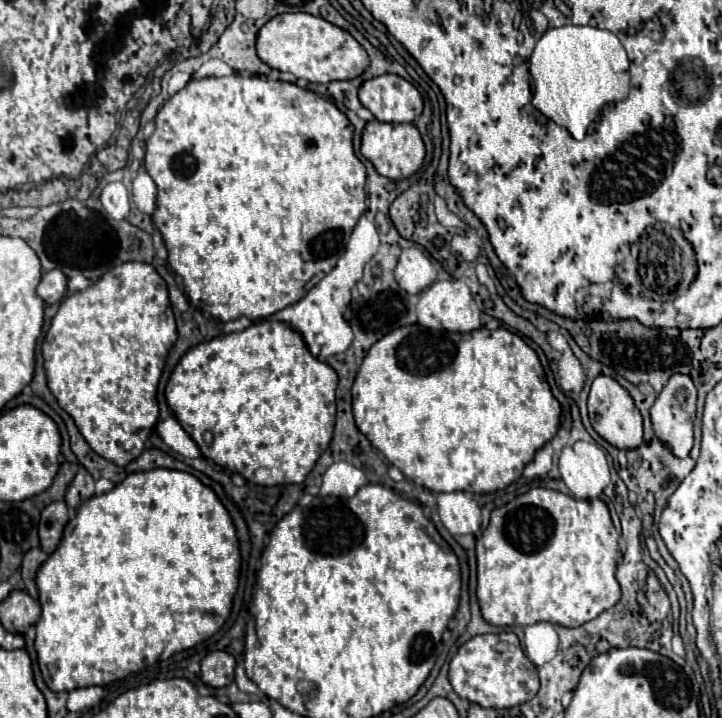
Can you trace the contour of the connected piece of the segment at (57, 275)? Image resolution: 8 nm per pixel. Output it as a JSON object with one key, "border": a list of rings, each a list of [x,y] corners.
{"border":[[[50,270],[42,276],[42,282],[36,288],[36,294],[46,302],[46,304],[56,304],[66,296],[68,288],[68,278],[62,274],[62,270]]]}

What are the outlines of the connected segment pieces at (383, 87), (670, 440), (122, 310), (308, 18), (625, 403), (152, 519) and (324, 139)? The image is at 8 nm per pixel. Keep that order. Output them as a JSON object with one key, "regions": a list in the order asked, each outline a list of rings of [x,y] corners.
{"regions":[[[[396,74],[366,80],[360,86],[360,102],[376,120],[390,124],[414,122],[424,108],[420,92]]],[[[672,374],[668,378],[666,386],[662,388],[662,392],[658,394],[654,406],[650,408],[650,416],[652,416],[652,426],[654,426],[656,436],[672,448],[672,454],[678,458],[688,456],[692,450],[692,444],[694,444],[692,424],[696,418],[696,386],[692,384],[690,376]]],[[[140,262],[116,266],[82,292],[68,296],[60,304],[50,324],[50,330],[42,342],[48,386],[58,404],[74,418],[90,448],[116,466],[126,466],[138,458],[138,454],[142,454],[146,448],[150,434],[154,432],[160,416],[156,388],[176,338],[178,332],[168,300],[168,286],[150,264]]],[[[306,12],[280,14],[268,20],[258,32],[256,48],[262,62],[270,68],[292,72],[298,80],[306,82],[326,84],[332,80],[352,80],[370,66],[370,56],[346,30]]],[[[596,376],[588,394],[588,414],[594,430],[612,446],[620,450],[638,448],[642,444],[642,416],[632,400],[632,396],[610,376]]],[[[168,468],[134,472],[110,492],[92,496],[78,508],[62,542],[36,576],[42,616],[34,648],[46,686],[54,692],[106,686],[204,642],[230,614],[240,564],[240,544],[228,510],[214,490],[190,472]]],[[[232,74],[232,76],[222,76],[222,78],[190,80],[180,92],[176,92],[174,96],[170,96],[170,98],[166,100],[166,104],[158,110],[154,124],[156,124],[156,128],[154,128],[154,132],[150,134],[150,138],[146,140],[146,160],[144,160],[148,174],[152,176],[152,180],[154,180],[156,186],[158,186],[158,206],[156,206],[154,216],[152,216],[152,222],[154,222],[154,226],[162,232],[164,244],[166,244],[166,248],[168,248],[168,264],[172,266],[172,270],[174,270],[176,274],[182,276],[182,280],[184,280],[184,290],[186,290],[186,294],[188,294],[188,298],[190,298],[190,302],[192,302],[194,306],[198,306],[202,312],[210,314],[212,318],[216,318],[216,320],[220,320],[220,322],[230,322],[230,320],[236,320],[236,318],[242,318],[242,316],[246,316],[246,318],[250,318],[250,320],[258,320],[258,318],[270,316],[270,314],[274,314],[274,312],[278,312],[278,310],[282,310],[282,308],[286,308],[286,306],[298,302],[312,286],[316,286],[316,284],[336,266],[338,258],[340,258],[340,256],[344,254],[344,250],[346,250],[346,242],[350,240],[350,234],[352,234],[352,230],[354,230],[358,218],[360,218],[360,216],[364,214],[364,210],[366,210],[366,190],[364,190],[364,188],[366,188],[366,168],[364,168],[364,164],[358,160],[358,156],[354,154],[354,146],[352,146],[354,126],[350,124],[350,120],[346,118],[346,114],[342,114],[332,102],[328,102],[328,100],[324,100],[324,98],[312,94],[312,92],[306,90],[306,88],[300,88],[300,86],[296,86],[296,84],[290,84],[290,82],[282,82],[282,80],[262,80],[262,78],[258,78],[258,76]]]]}

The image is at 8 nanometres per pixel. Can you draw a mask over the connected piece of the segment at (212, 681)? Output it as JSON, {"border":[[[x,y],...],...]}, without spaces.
{"border":[[[210,652],[202,660],[202,682],[212,688],[224,688],[234,680],[236,660],[228,652]]]}

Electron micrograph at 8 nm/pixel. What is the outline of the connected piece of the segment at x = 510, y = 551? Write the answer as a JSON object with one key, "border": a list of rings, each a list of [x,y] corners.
{"border":[[[532,488],[526,494],[504,504],[502,508],[492,510],[490,524],[486,526],[480,540],[476,542],[476,556],[478,556],[478,590],[476,590],[476,594],[478,594],[480,610],[482,610],[484,620],[494,626],[530,626],[536,622],[552,622],[552,624],[562,624],[562,626],[574,628],[574,626],[582,626],[584,622],[594,620],[600,612],[612,608],[620,600],[620,586],[614,576],[616,558],[618,558],[618,532],[610,520],[608,506],[598,498],[596,500],[578,500],[578,498],[572,498],[568,494],[562,494],[562,492],[556,492],[550,488]]]}

